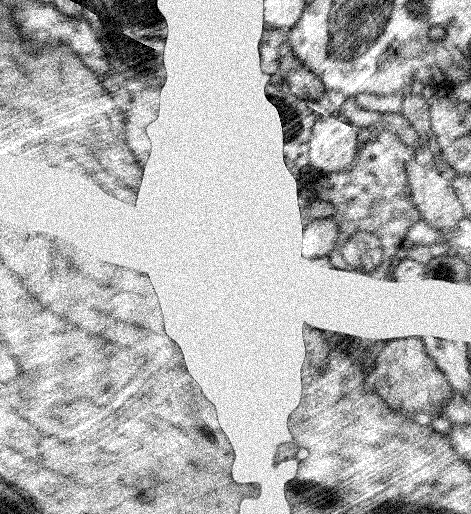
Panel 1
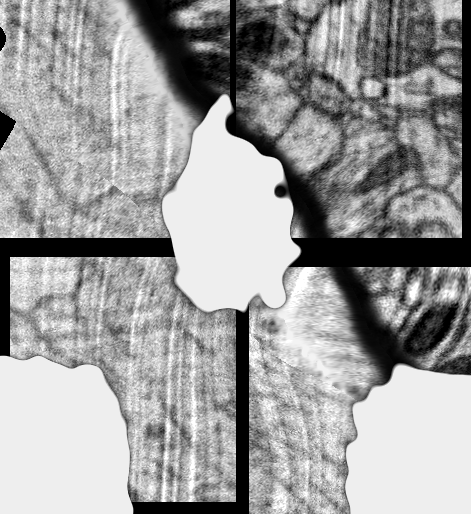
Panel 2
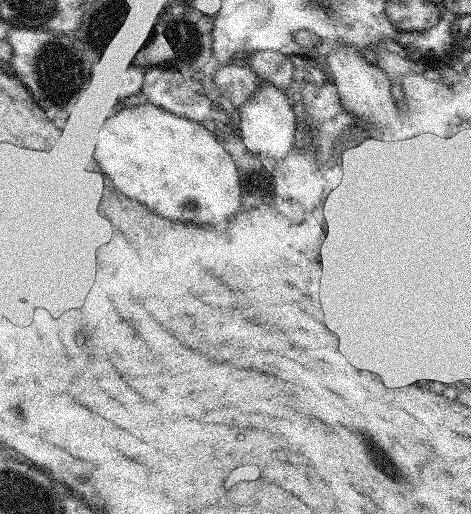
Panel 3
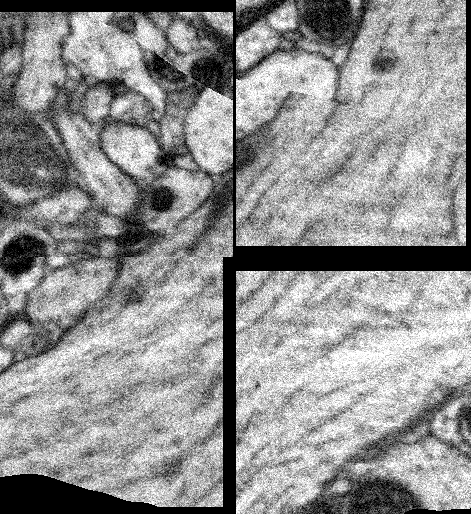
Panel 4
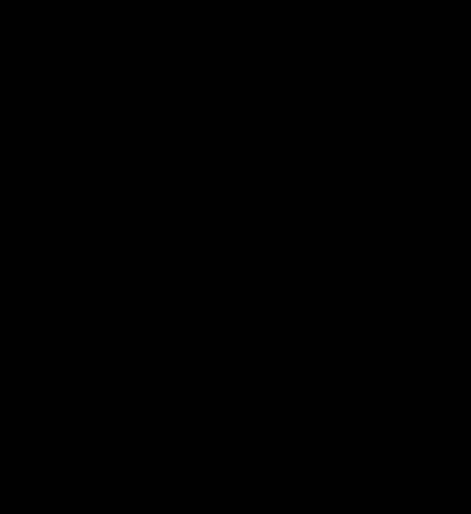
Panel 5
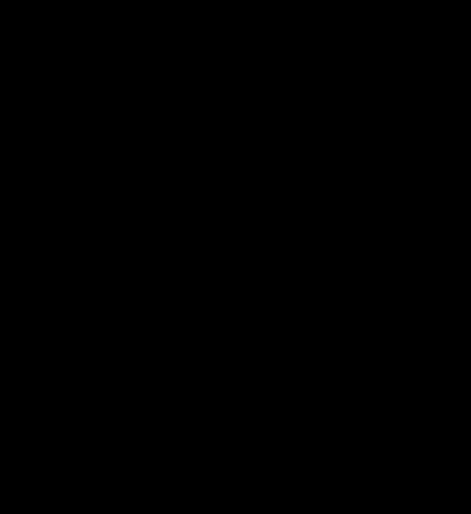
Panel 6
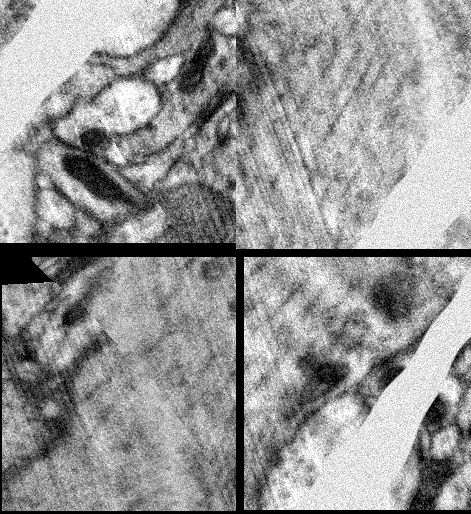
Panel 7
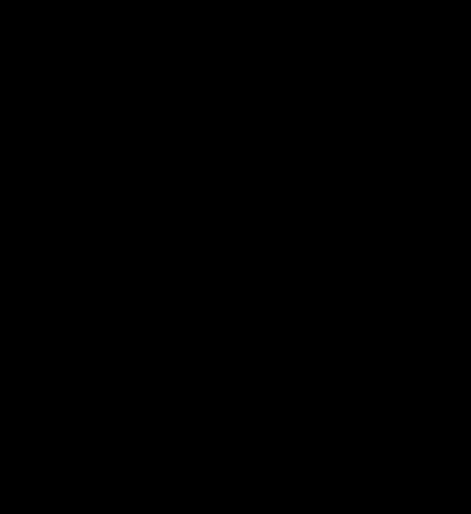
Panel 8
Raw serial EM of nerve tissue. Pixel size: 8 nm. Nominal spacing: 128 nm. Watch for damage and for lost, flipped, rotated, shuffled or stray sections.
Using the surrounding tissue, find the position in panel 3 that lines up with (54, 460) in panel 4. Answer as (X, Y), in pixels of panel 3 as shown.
(440, 513)

